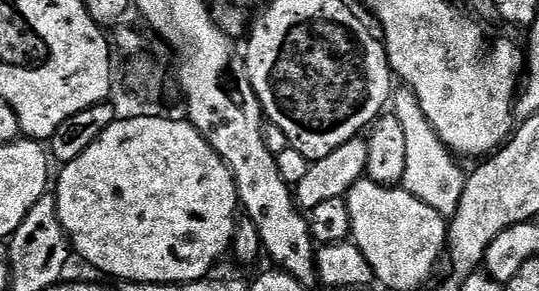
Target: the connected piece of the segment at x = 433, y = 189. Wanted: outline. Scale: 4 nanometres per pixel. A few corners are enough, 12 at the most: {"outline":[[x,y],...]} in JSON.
{"outline":[[406,86],[391,112],[406,136],[402,187],[446,218],[466,171]]}

